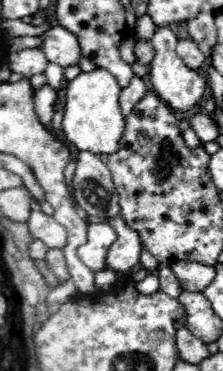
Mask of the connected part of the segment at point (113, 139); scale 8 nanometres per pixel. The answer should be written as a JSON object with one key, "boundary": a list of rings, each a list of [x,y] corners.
{"boundary":[[[98,68],[94,72],[82,72],[78,78],[70,80],[64,104],[62,130],[78,150],[88,150],[92,154],[112,154],[116,152],[116,148],[120,148],[126,124],[120,110],[120,92],[120,84],[116,84],[116,78],[104,68]]]}

